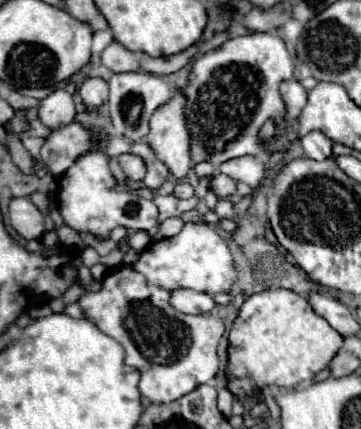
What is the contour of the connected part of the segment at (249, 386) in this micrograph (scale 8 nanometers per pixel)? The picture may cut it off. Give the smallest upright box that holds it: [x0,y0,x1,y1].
[228,288,344,402]

